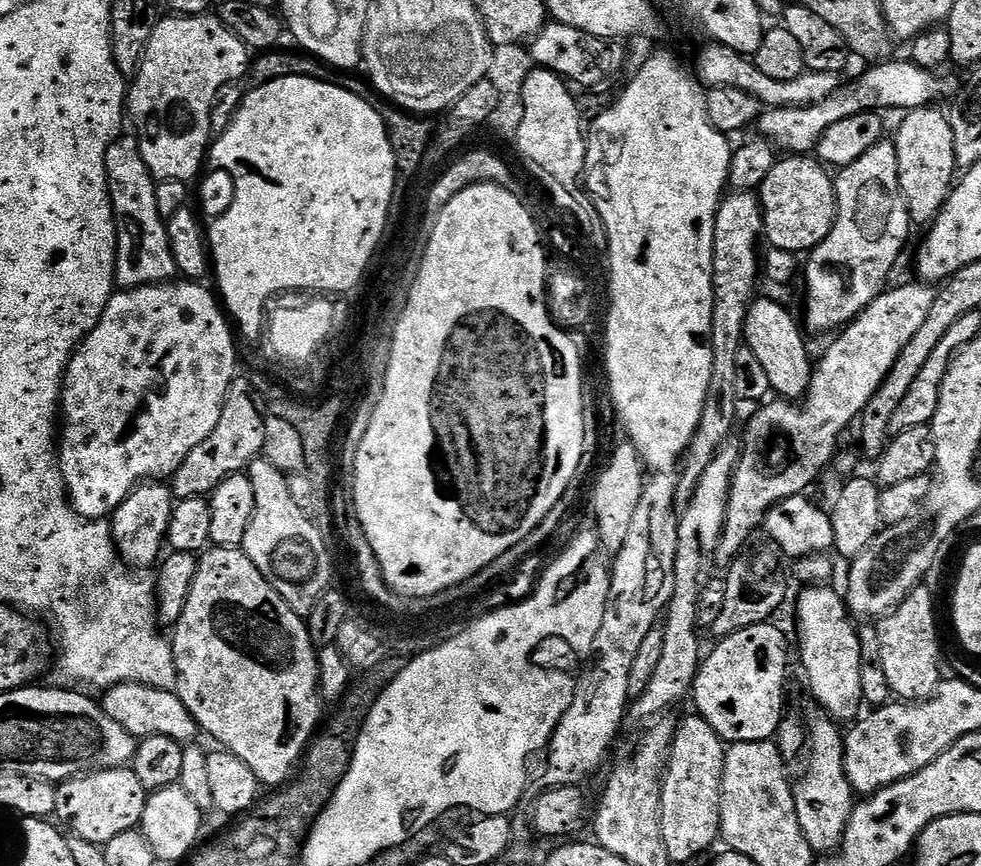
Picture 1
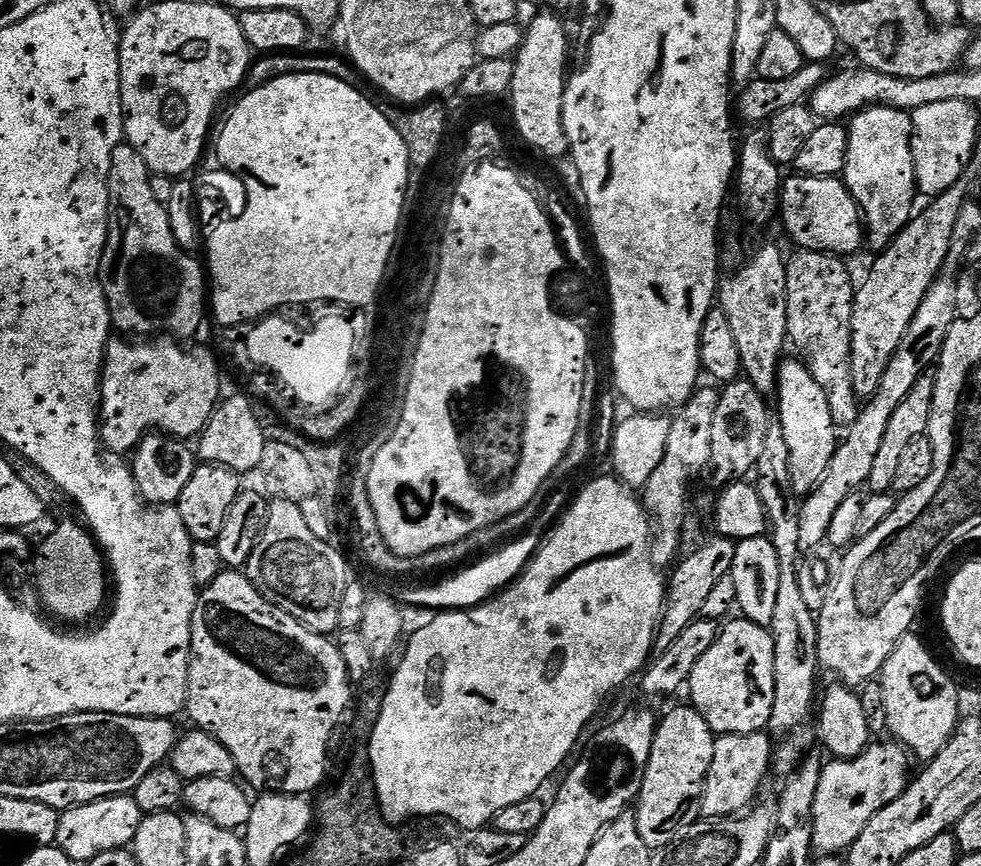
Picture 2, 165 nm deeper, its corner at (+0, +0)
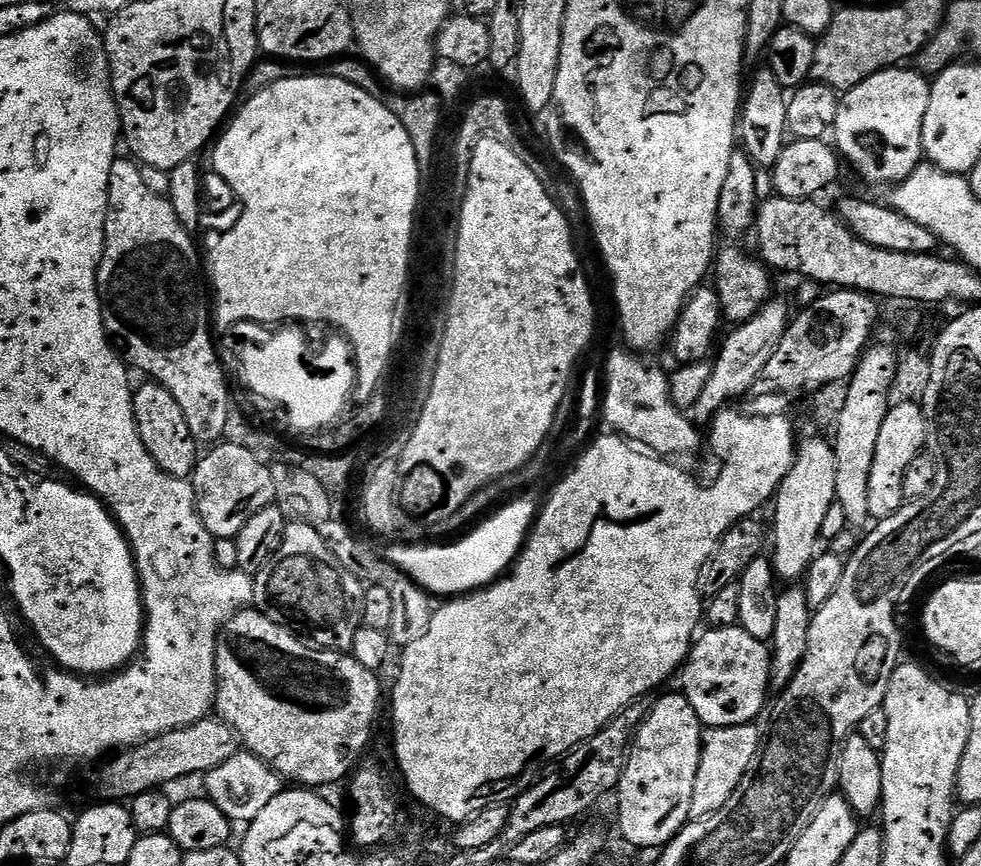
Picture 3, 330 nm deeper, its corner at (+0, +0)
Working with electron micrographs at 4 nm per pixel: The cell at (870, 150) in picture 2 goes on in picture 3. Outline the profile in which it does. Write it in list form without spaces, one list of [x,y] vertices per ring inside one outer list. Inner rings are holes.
[[[895,66],[881,69],[873,76],[866,78],[861,84],[845,91],[840,98],[838,118],[834,122],[832,132],[834,147],[845,161],[852,163],[852,168],[864,180],[872,184],[888,184],[895,186],[916,168],[919,168],[924,156],[922,146],[922,122],[926,114],[926,106],[932,89],[929,77],[919,71],[911,72],[908,66]]]

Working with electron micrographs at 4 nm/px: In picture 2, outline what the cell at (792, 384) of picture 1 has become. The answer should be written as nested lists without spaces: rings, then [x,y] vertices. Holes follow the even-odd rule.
[[[800,358],[788,359],[781,359],[780,373],[776,376],[774,400],[775,403],[780,403],[778,422],[786,434],[786,446],[790,446],[792,491],[796,494],[807,494],[826,474],[826,466],[830,466],[830,458],[834,458],[838,428],[832,424],[825,391],[815,382],[808,365]]]

